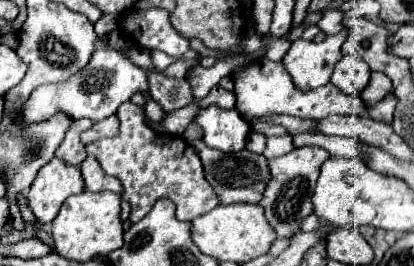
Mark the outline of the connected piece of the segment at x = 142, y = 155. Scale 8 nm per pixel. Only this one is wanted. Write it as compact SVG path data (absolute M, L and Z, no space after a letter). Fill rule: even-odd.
M124 102L118 108L120 132L116 138L102 138L86 146L88 156L94 156L108 176L116 176L124 186L122 198L130 204L130 220L142 220L160 198L176 204L176 218L190 222L218 206L218 196L204 180L204 170L196 150L174 134L154 132L144 118L144 108L134 102Z

